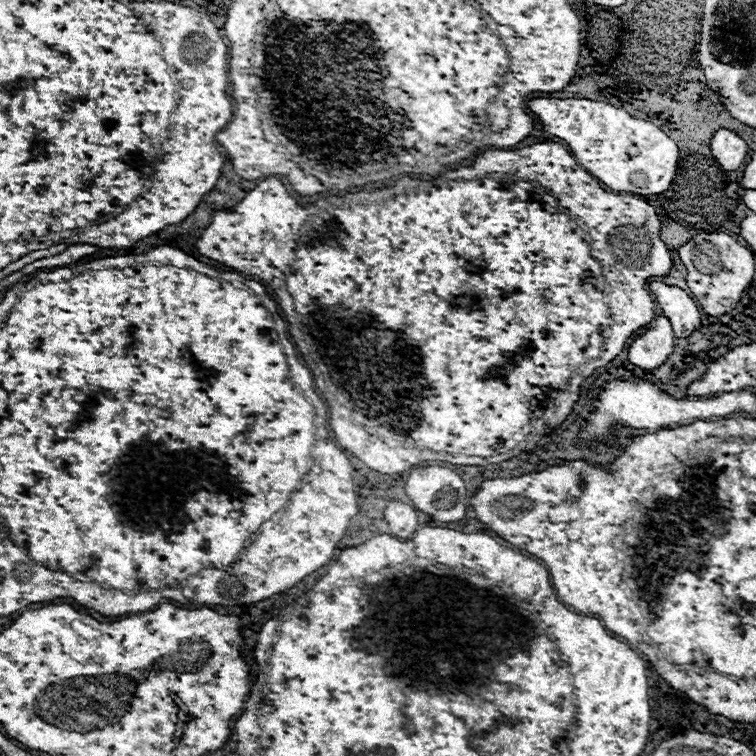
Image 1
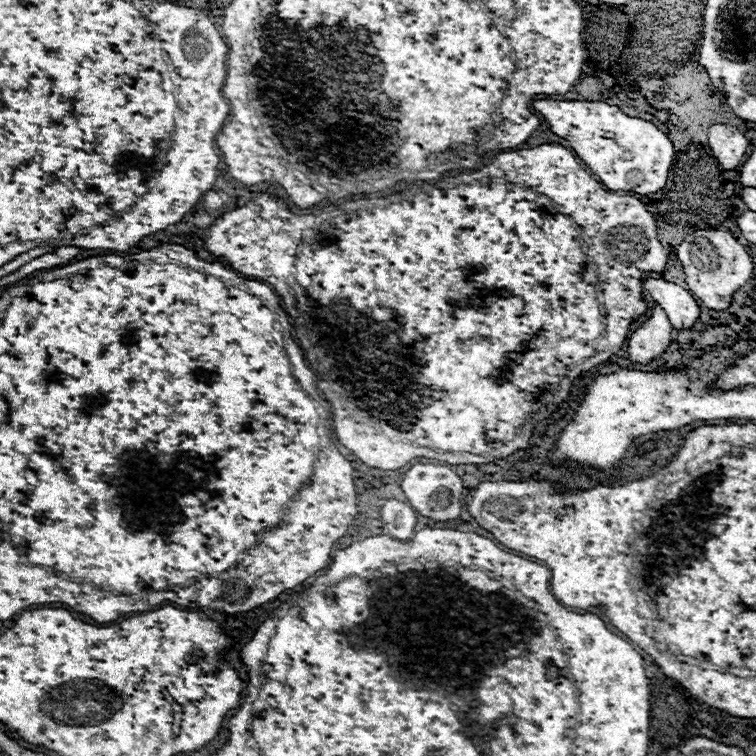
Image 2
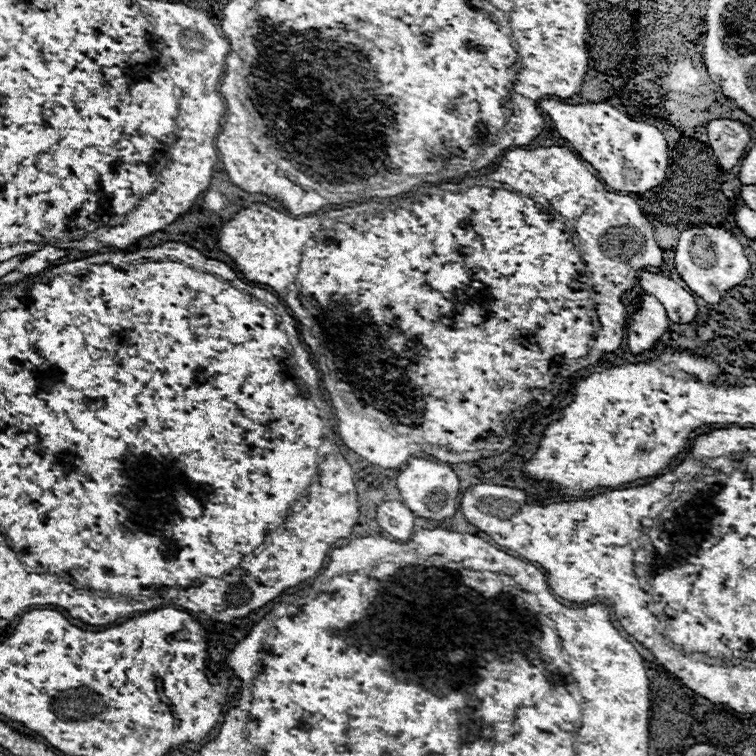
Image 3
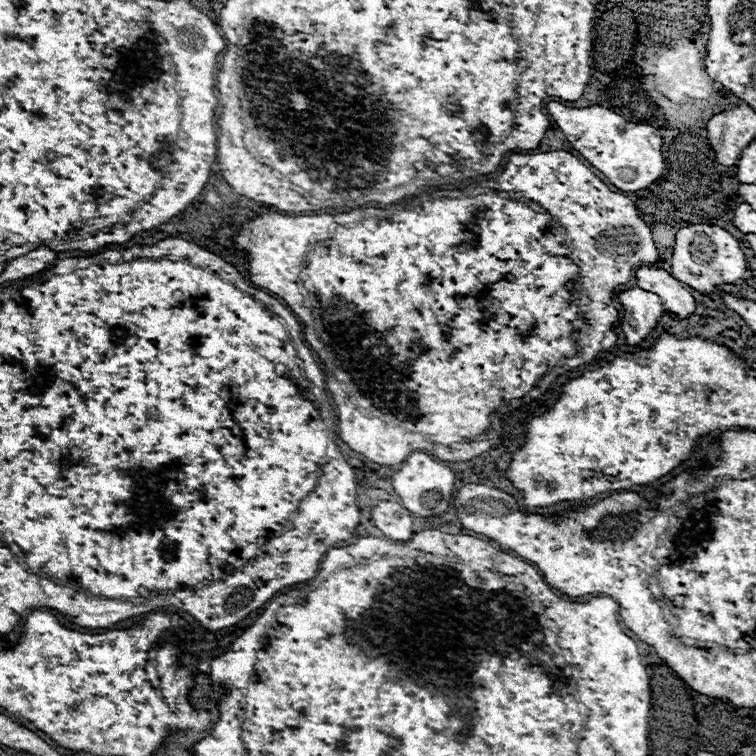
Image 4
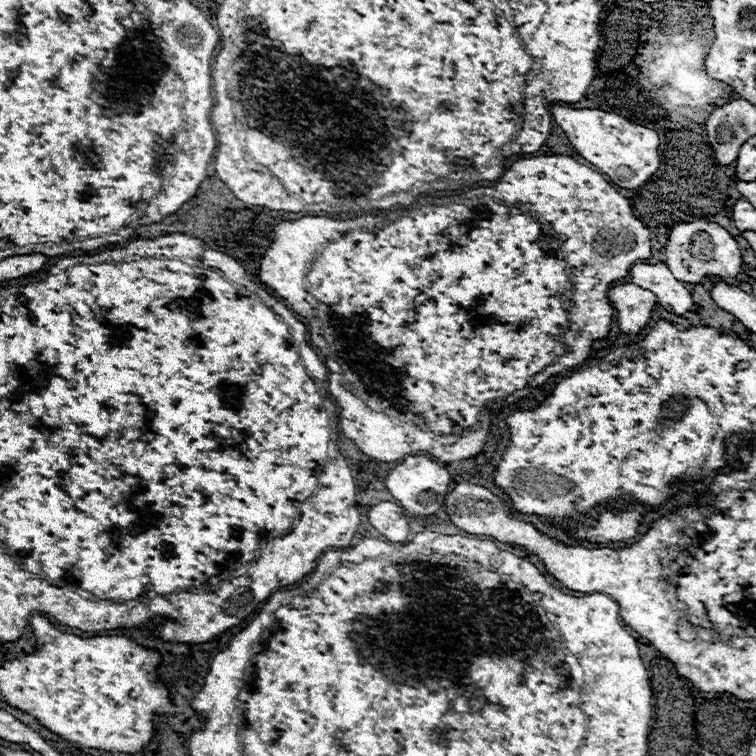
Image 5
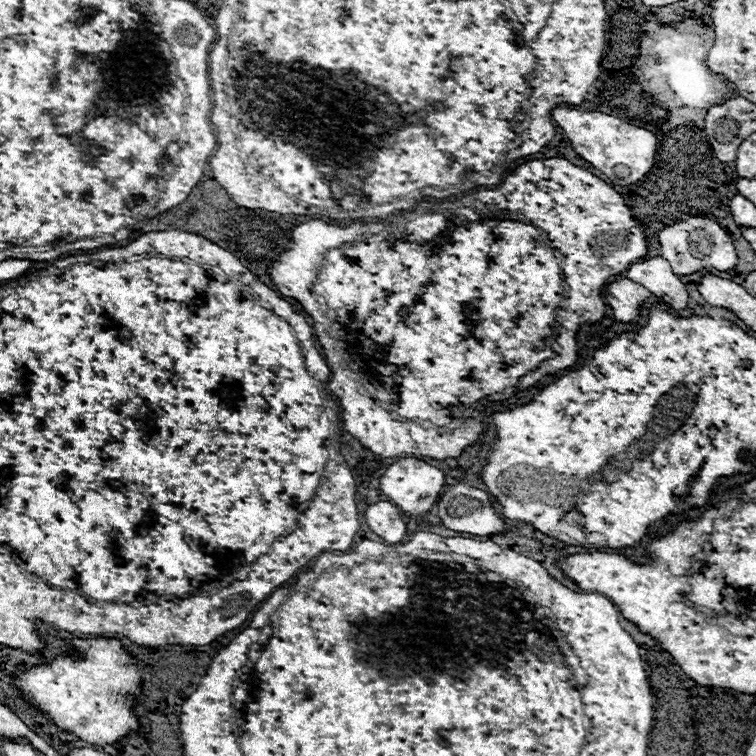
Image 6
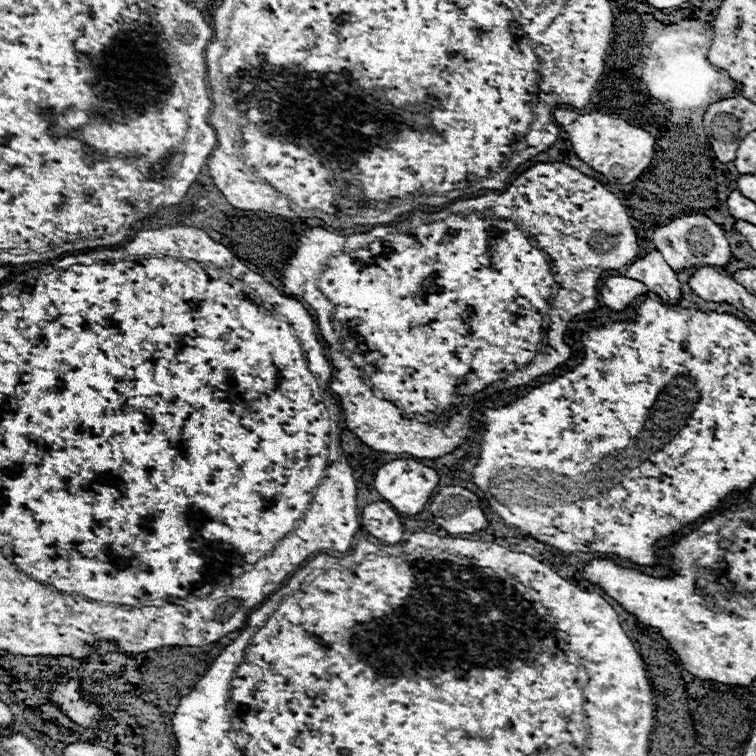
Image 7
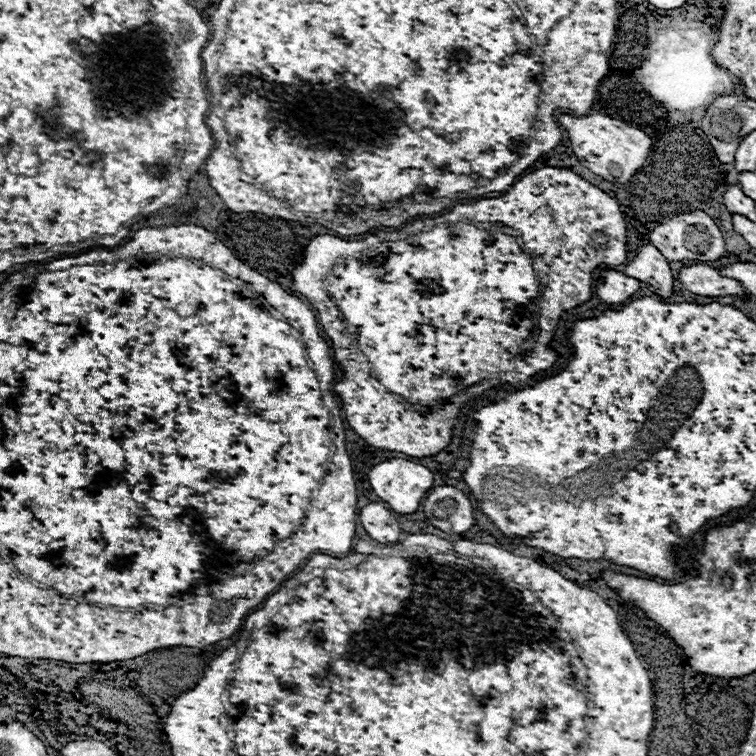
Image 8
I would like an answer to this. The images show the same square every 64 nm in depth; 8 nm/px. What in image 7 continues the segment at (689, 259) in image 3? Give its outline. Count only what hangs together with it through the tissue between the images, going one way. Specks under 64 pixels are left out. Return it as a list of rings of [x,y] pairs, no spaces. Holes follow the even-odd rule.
[[[692,214],[692,216],[680,216],[672,220],[670,224],[658,228],[652,236],[656,250],[662,252],[662,256],[668,260],[668,264],[674,270],[684,270],[684,268],[696,268],[696,266],[724,266],[732,252],[728,246],[728,240],[724,236],[724,230],[714,224],[708,216],[704,214]]]

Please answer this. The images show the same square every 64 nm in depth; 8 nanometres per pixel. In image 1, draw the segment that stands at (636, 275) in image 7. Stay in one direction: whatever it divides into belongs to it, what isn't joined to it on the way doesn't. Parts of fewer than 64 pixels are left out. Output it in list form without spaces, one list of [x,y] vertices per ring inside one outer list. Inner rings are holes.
[[[650,282],[648,288],[654,294],[654,300],[660,304],[664,316],[670,320],[678,338],[690,336],[700,326],[700,310],[686,290],[668,286],[664,282]]]

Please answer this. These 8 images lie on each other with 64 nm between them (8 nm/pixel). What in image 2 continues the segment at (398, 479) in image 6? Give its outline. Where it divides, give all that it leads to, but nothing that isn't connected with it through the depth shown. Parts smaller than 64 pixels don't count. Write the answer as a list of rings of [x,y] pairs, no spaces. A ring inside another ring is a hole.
[[[416,462],[414,466],[410,466],[408,472],[404,472],[400,488],[402,488],[404,496],[408,498],[408,504],[420,516],[428,516],[436,522],[444,522],[444,520],[456,520],[462,512],[462,498],[464,498],[462,478],[448,466]]]

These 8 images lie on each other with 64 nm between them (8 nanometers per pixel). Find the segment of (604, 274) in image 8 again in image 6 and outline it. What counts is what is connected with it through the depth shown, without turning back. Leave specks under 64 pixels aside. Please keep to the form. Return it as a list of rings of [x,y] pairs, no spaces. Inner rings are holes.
[[[618,278],[604,286],[604,300],[612,308],[612,314],[620,322],[638,322],[640,306],[650,296],[642,284],[628,278]]]

